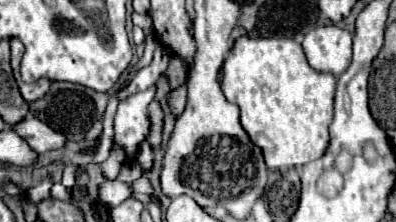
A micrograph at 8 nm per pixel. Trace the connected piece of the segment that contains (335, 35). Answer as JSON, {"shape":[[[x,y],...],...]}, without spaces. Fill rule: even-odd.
{"shape":[[[321,26],[305,34],[303,50],[317,72],[339,76],[351,62],[351,34],[339,26]]]}

